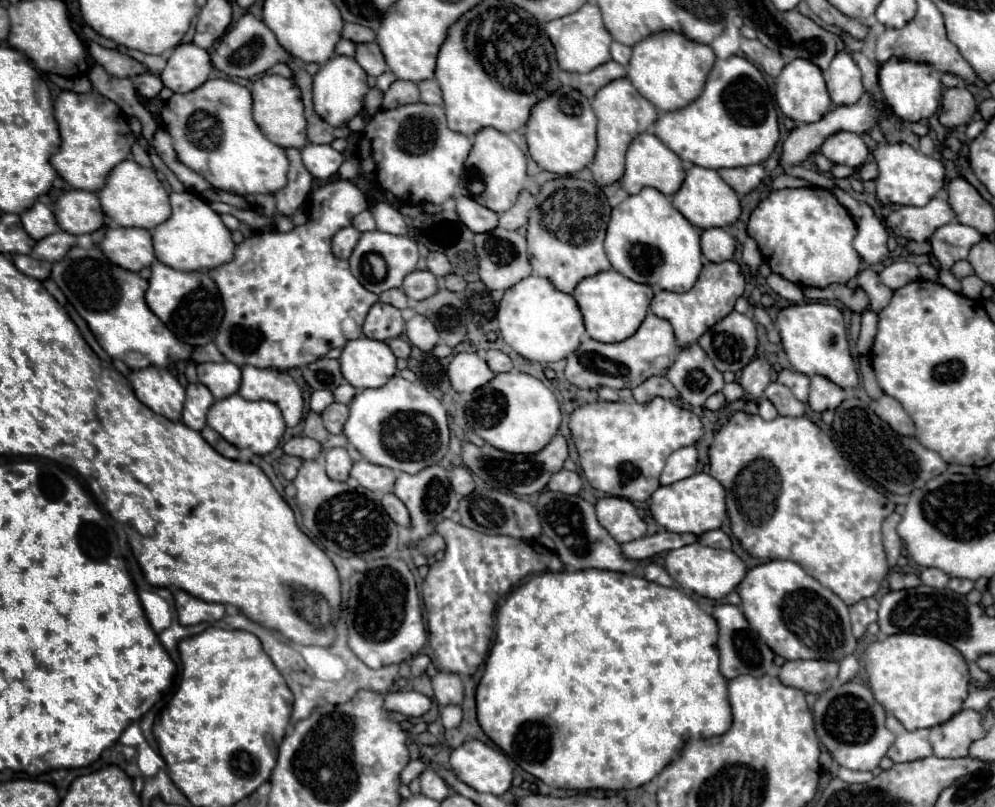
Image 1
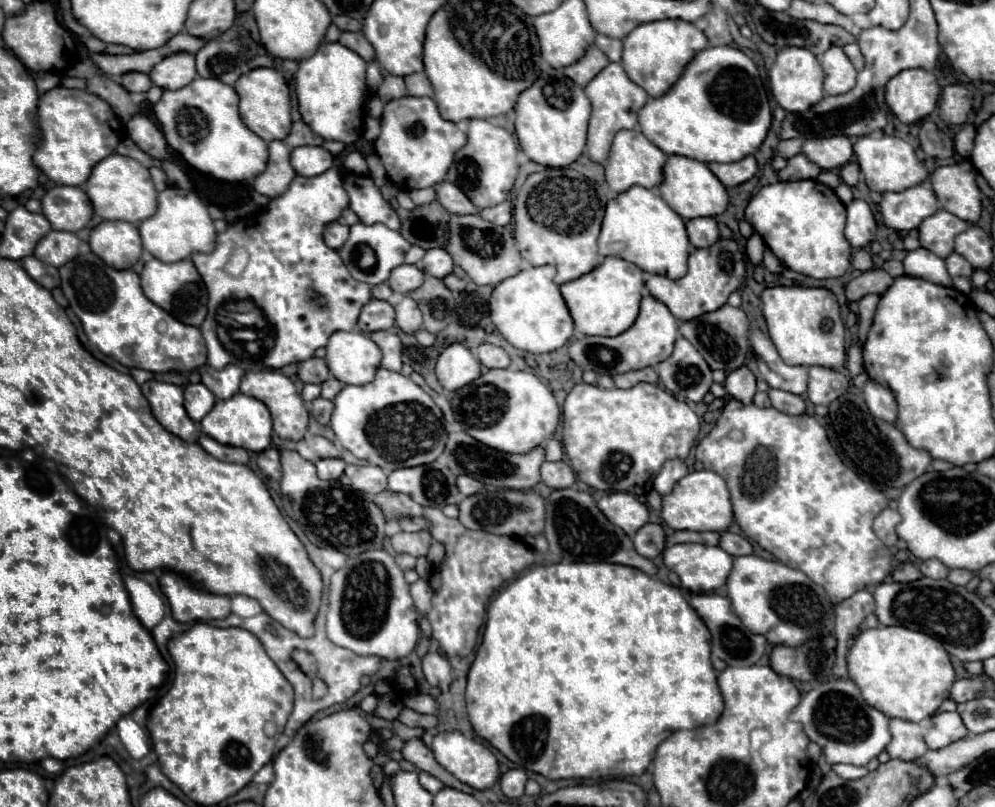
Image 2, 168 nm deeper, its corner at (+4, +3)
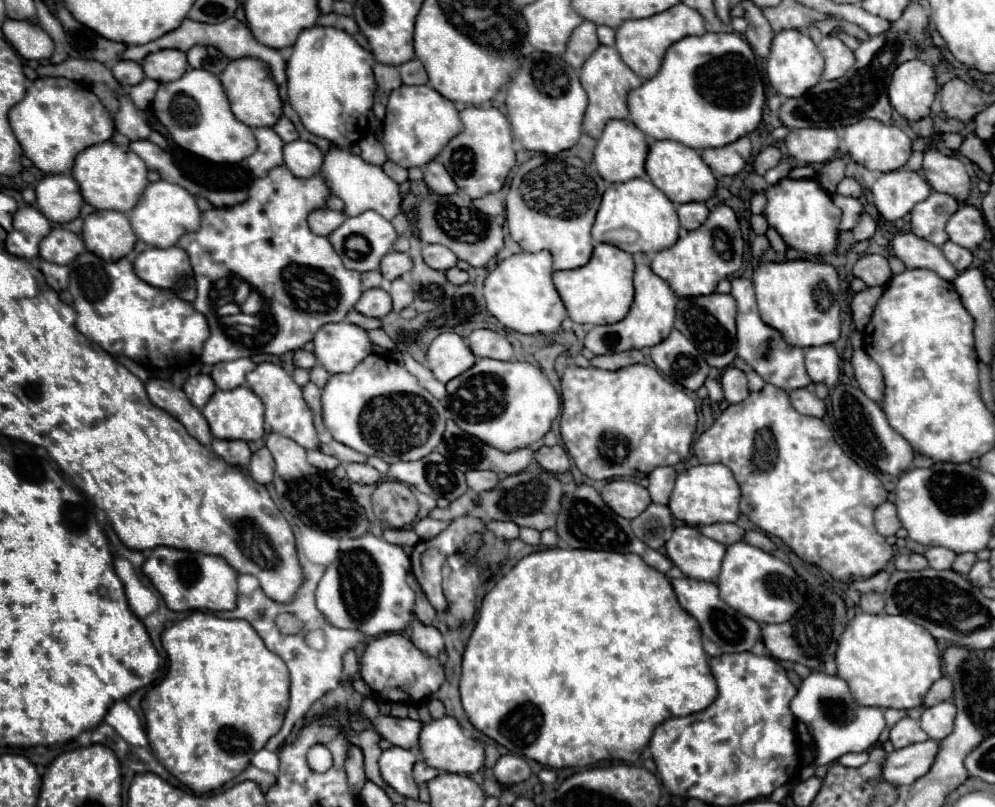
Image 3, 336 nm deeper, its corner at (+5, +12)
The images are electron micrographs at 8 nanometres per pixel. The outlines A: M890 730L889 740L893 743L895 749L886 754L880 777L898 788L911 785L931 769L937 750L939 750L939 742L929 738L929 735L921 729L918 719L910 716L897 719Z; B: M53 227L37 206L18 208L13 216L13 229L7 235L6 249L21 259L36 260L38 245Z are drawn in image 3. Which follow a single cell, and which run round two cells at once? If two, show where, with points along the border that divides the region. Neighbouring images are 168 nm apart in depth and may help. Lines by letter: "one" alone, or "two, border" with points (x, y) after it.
A: two, border (929, 738), (912, 743), (895, 749)
B: one

